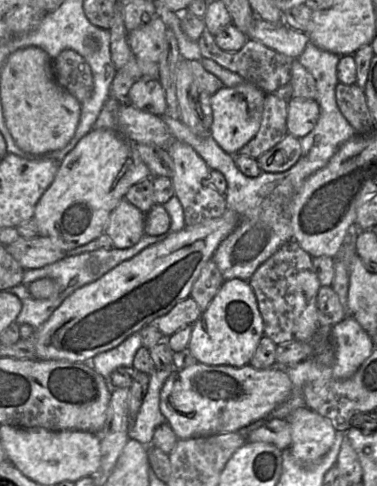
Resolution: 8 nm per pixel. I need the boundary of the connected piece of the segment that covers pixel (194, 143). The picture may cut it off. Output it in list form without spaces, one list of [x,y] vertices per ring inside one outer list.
[[[312,42],[306,45],[302,54],[297,58],[316,80],[316,101],[320,108],[320,115],[314,129],[300,139],[302,148],[300,159],[285,172],[262,171],[257,177],[247,177],[236,166],[235,155],[225,152],[211,135],[206,137],[196,135],[179,118],[169,115],[168,105],[167,112],[161,116],[174,140],[190,145],[211,170],[221,172],[227,181],[227,191],[224,194],[227,209],[236,212],[240,217],[240,222],[219,244],[212,256],[224,280],[237,278],[248,281],[262,263],[283,244],[293,240],[291,212],[296,193],[310,175],[327,165],[344,142],[357,135],[336,102],[335,89],[339,83],[337,78],[339,58],[339,55],[324,51]]]

